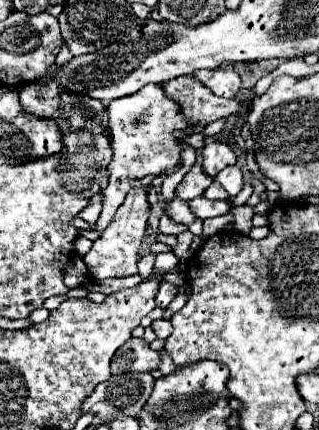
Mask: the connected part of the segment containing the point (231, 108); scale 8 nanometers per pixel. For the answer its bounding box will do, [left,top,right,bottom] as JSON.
[161,77,247,125]

